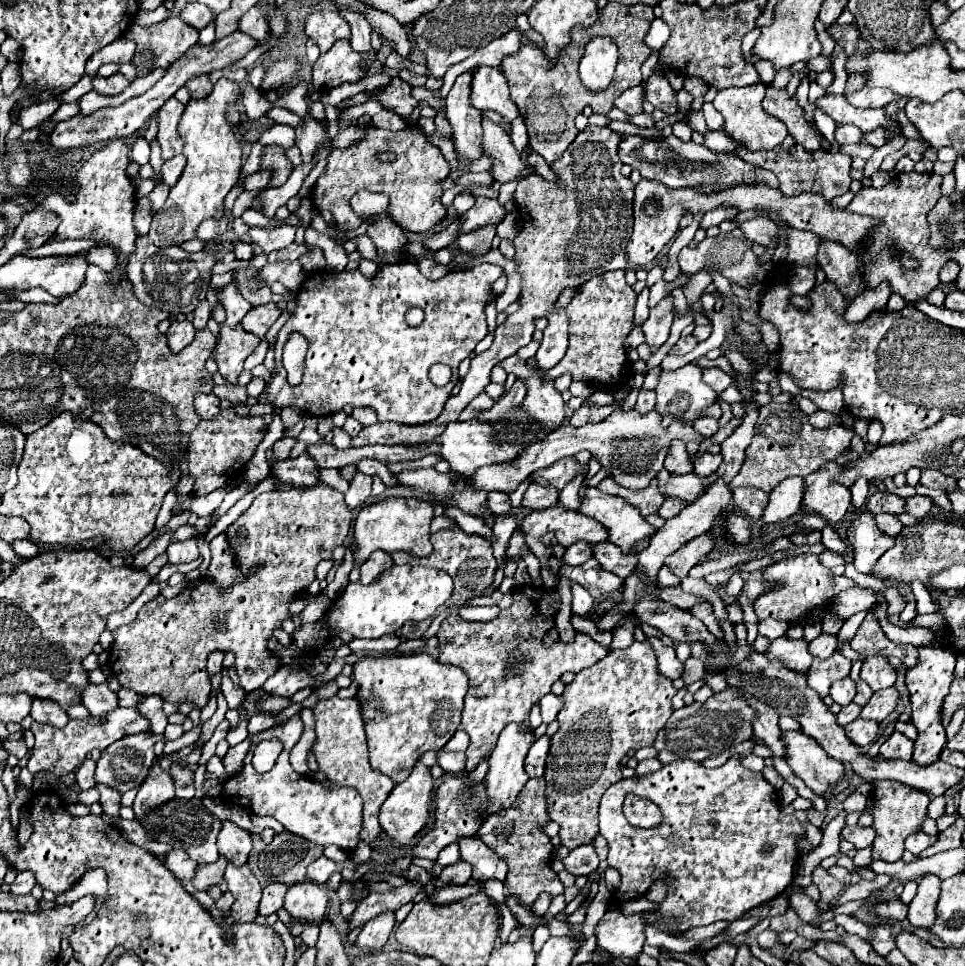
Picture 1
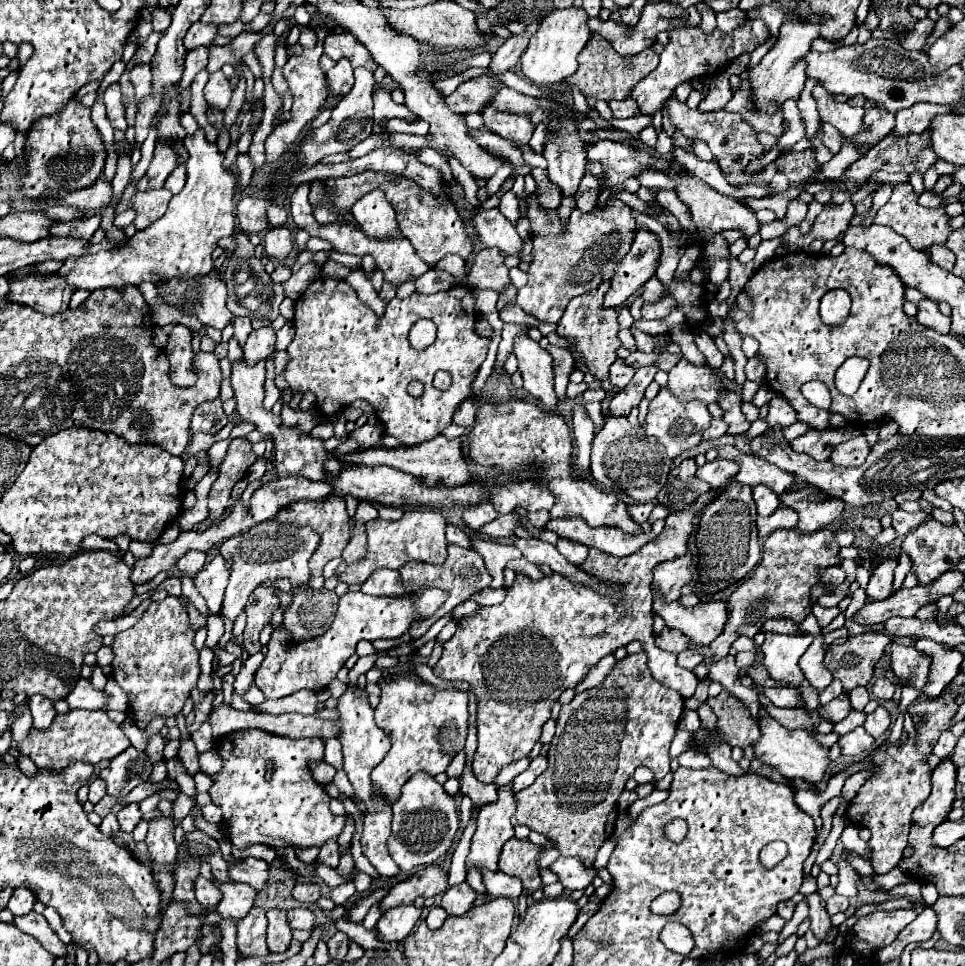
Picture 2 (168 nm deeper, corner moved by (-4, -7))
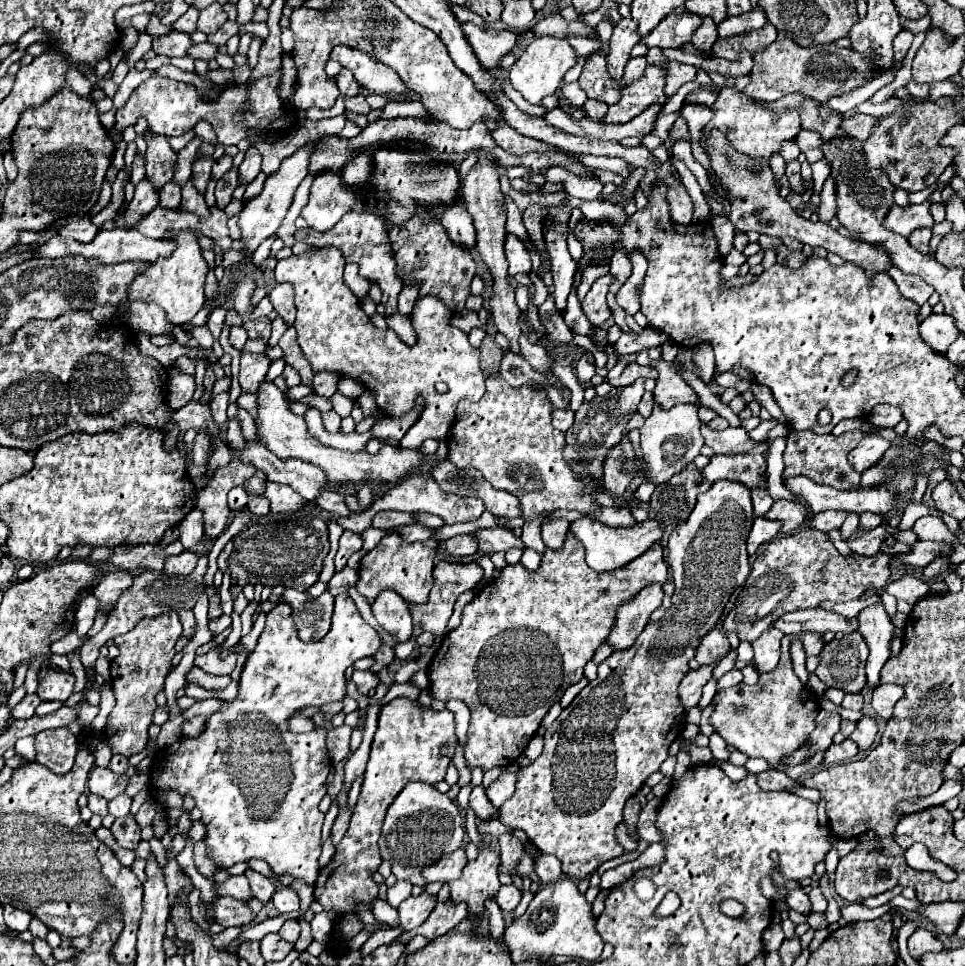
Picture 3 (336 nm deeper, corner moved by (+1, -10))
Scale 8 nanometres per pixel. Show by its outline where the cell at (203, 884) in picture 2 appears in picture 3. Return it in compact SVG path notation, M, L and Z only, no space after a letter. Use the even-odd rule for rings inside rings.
M218 896L214 900L214 910L216 910L216 922L222 924L224 928L230 928L230 926L242 928L256 918L256 914L248 908L246 902L240 902L230 896Z

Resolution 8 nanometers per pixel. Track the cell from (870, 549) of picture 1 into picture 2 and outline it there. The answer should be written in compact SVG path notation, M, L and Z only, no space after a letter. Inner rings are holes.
M885 557L875 565L869 585L867 585L869 601L883 601L893 593L891 583L893 583L893 571L895 571L897 563L899 563L897 557Z

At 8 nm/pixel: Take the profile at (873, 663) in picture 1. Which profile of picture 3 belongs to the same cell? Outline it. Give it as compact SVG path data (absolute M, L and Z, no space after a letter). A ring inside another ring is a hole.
M880 684L872 694L872 708L882 720L890 720L896 702L904 696L904 688L896 684Z

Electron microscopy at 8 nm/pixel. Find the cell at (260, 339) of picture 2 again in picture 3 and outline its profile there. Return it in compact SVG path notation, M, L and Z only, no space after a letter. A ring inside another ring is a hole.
M242 354L242 358L240 358L240 376L238 376L242 392L256 394L258 384L264 380L268 368L270 368L270 362L264 354Z

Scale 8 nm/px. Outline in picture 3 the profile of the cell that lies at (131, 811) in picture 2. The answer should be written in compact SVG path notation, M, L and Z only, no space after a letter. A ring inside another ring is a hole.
M132 814L128 818L116 818L116 822L112 824L110 830L122 848L136 850L136 846L140 842L140 826L136 824Z

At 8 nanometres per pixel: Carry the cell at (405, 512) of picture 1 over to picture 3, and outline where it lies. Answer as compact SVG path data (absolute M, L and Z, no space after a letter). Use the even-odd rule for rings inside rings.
M396 532L384 536L380 540L380 548L374 548L368 552L358 570L358 584L356 590L366 598L368 604L372 604L378 596L378 592L390 588L396 594L404 598L408 604L426 604L430 588L432 588L432 570L434 570L434 552L436 552L436 540L426 540L426 542L404 542Z

